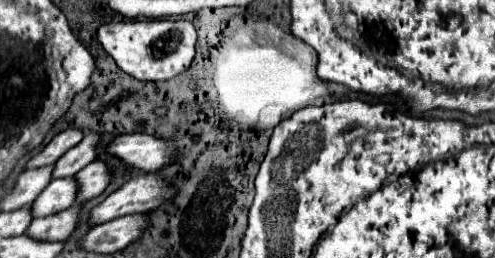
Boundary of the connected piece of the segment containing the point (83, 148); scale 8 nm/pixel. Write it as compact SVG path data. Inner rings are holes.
M90 132L90 134L86 134L84 140L82 140L78 146L74 146L72 150L68 150L68 152L56 162L54 178L74 176L74 174L80 172L86 164L94 162L94 160L98 158L100 138L102 138L102 134L98 134L98 132Z

